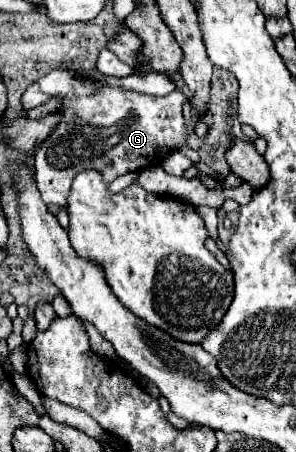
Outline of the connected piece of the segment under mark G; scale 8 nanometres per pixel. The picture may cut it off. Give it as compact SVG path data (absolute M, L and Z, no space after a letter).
M56 68L48 72L46 76L42 76L36 84L32 84L24 92L22 104L26 110L30 110L34 106L46 104L52 98L60 98L60 106L58 106L60 122L50 132L50 136L38 146L34 154L34 176L36 176L36 186L40 190L44 204L56 204L60 208L66 208L70 186L78 172L96 170L102 174L102 180L112 182L126 172L160 164L164 156L168 156L180 144L186 142L186 124L182 118L182 106L188 96L182 90L174 90L168 96L150 96L150 94L142 94L134 90L124 90L118 86L108 86L98 80L88 80L86 76L80 76L74 70Z

